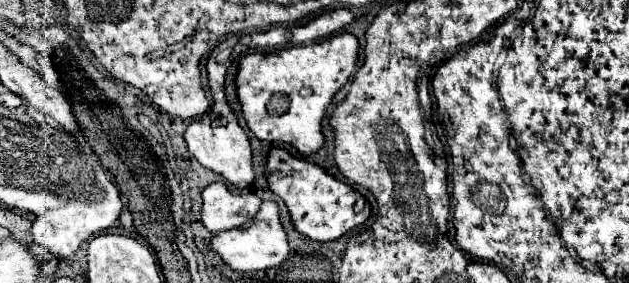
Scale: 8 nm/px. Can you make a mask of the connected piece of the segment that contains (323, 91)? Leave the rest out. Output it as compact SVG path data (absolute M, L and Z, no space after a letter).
M342 33L312 45L282 49L272 55L246 55L236 71L236 95L248 129L262 141L294 147L302 157L316 153L322 143L322 119L334 93L348 81L358 61L358 39Z

